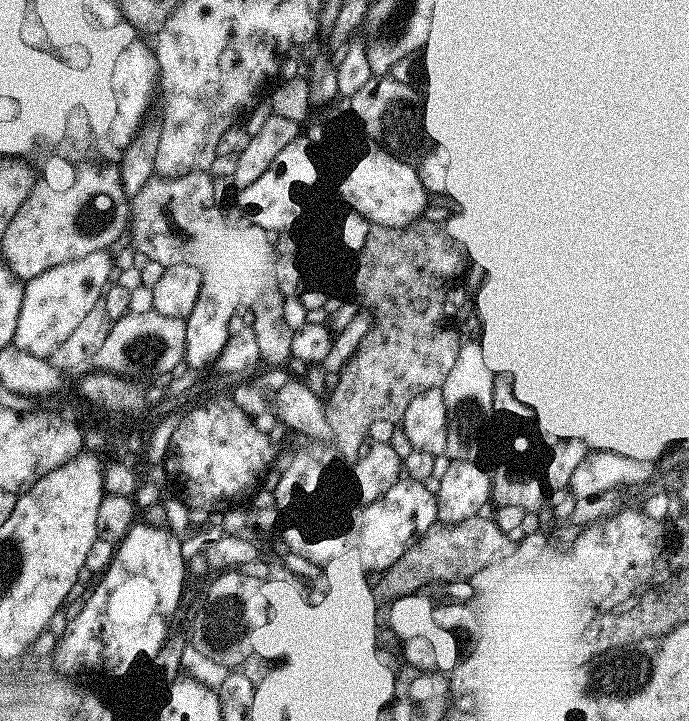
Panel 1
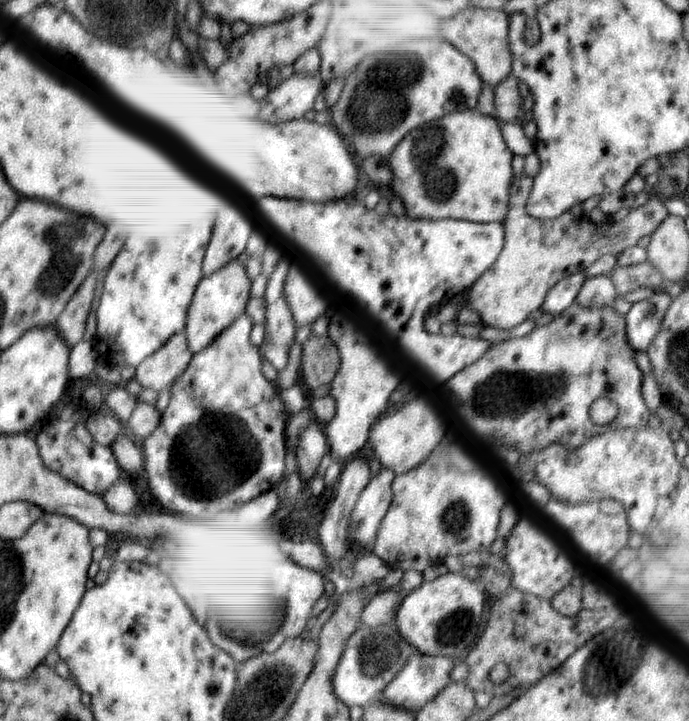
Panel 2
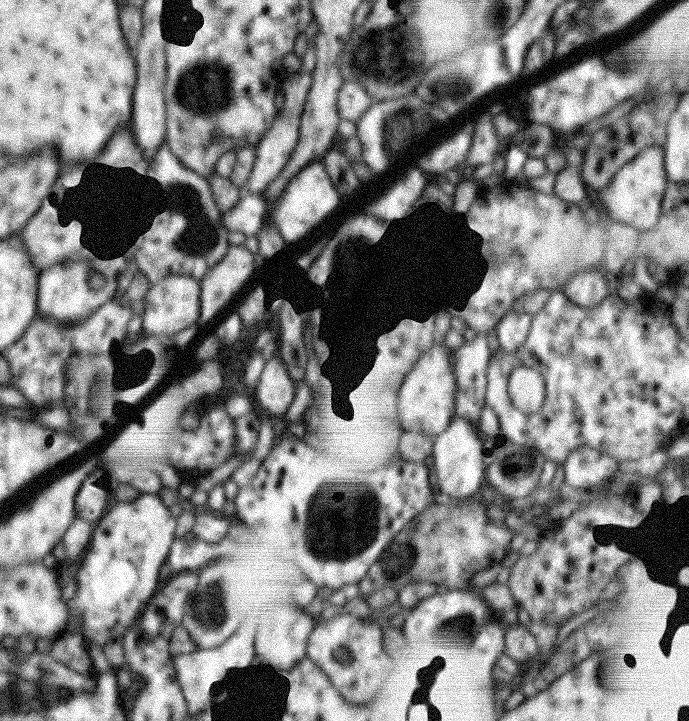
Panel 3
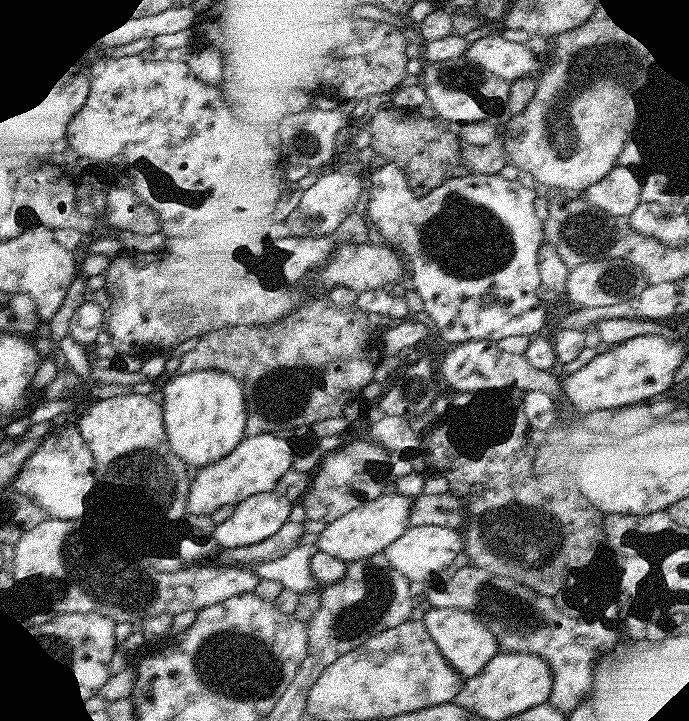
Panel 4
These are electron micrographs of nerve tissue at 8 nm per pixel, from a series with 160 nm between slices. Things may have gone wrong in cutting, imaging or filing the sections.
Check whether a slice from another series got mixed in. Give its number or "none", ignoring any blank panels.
none

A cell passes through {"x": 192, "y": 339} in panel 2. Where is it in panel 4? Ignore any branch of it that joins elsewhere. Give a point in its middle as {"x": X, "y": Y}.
{"x": 421, "y": 550}

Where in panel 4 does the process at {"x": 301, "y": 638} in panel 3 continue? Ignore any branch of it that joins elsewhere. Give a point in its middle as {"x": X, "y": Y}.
{"x": 618, "y": 191}

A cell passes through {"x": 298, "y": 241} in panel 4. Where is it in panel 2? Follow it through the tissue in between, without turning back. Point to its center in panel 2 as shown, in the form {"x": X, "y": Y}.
{"x": 406, "y": 439}

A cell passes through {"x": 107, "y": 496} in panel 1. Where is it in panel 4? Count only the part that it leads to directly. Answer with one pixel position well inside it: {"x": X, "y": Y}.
{"x": 625, "y": 422}

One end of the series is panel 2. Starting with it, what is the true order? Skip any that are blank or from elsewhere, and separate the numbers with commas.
2, 1, 3, 4

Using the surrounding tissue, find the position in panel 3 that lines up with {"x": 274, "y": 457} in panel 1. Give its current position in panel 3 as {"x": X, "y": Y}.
{"x": 266, "y": 447}

